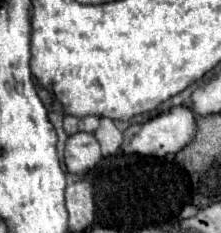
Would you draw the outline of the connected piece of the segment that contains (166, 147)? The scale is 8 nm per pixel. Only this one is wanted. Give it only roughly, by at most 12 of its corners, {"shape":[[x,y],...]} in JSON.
{"shape":[[175,106],[123,132],[123,154],[177,154],[195,116]]}

